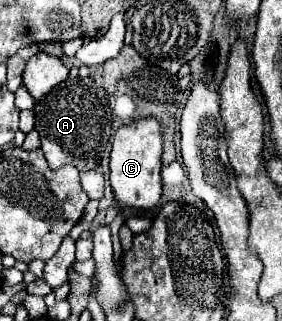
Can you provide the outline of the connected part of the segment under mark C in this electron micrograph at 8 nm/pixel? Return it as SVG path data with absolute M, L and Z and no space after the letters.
M155 117L137 119L117 129L111 151L111 187L119 209L147 213L161 201L161 125Z

